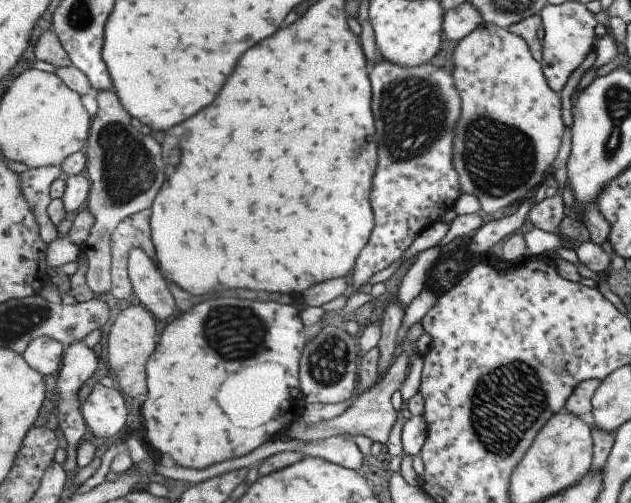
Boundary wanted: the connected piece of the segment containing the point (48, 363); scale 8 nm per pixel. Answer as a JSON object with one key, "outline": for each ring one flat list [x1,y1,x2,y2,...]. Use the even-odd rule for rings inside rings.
{"outline":[[38,337,29,344,23,355,43,375,53,375,60,371,61,361,64,361,63,344,52,337]]}

